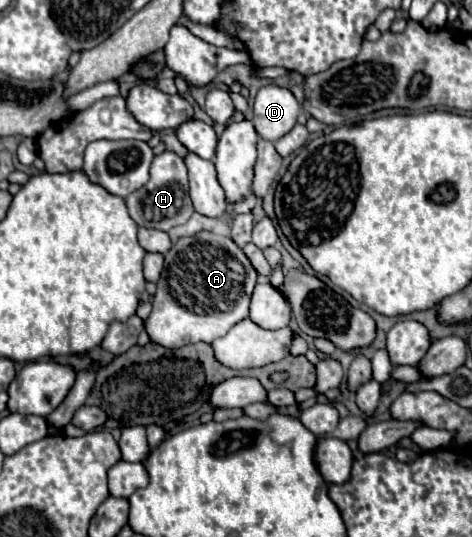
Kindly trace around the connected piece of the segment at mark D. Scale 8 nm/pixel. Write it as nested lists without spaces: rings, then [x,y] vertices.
[[[268,84],[262,86],[256,94],[252,124],[258,136],[274,142],[284,134],[288,134],[288,130],[292,130],[298,112],[300,112],[300,104],[288,88]]]

